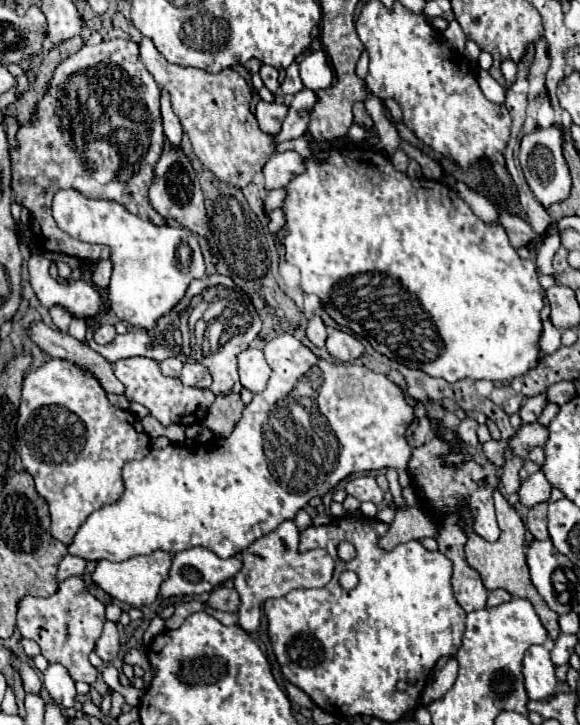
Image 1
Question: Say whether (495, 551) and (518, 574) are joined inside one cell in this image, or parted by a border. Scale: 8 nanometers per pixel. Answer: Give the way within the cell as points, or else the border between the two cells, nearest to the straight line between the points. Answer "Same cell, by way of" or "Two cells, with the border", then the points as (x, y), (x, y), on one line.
Same cell, by way of (506, 574)

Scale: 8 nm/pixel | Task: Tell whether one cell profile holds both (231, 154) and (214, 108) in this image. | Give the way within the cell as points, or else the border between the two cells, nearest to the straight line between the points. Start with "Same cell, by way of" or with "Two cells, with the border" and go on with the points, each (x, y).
Same cell, by way of (219, 134)

